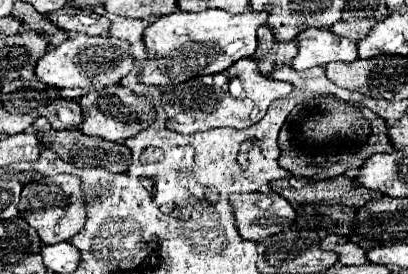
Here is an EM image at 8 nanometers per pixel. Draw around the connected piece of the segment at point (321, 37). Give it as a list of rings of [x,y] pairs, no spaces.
[[[306,28],[296,36],[298,54],[290,62],[294,70],[308,70],[312,66],[326,66],[332,60],[354,62],[356,60],[356,44],[334,36],[322,28]]]

